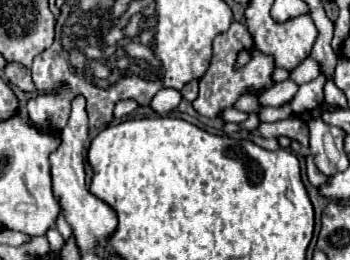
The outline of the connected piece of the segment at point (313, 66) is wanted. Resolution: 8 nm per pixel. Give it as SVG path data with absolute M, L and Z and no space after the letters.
M308 56L300 66L296 66L296 68L290 72L290 78L300 86L300 84L306 84L306 82L314 80L318 74L320 74L320 62L314 62L314 60Z

